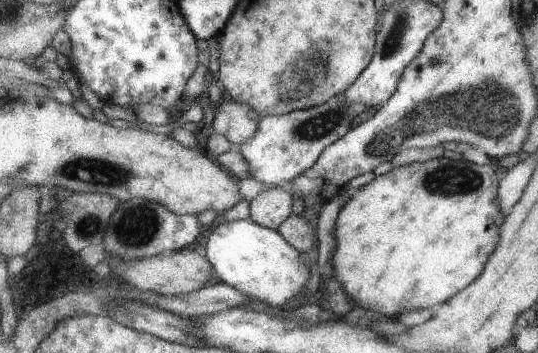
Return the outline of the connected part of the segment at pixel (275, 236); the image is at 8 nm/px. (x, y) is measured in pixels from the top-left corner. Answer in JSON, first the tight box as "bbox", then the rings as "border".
{"bbox":[204,220,308,309],"border":[[[235,220],[215,226],[208,236],[208,241],[204,243],[204,256],[211,263],[212,273],[220,282],[237,289],[240,293],[246,294],[250,300],[262,301],[267,306],[279,307],[280,309],[295,309],[292,300],[298,300],[304,295],[304,283],[308,281],[308,266],[301,260],[300,252],[292,247],[272,228],[261,226],[252,220]]]}

